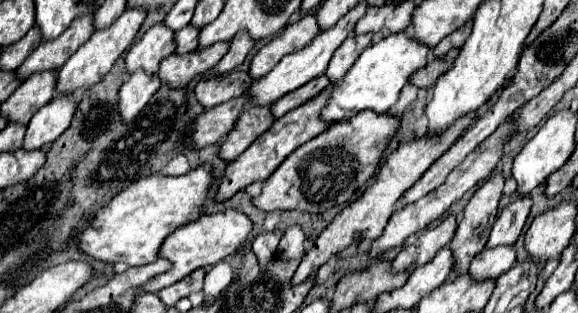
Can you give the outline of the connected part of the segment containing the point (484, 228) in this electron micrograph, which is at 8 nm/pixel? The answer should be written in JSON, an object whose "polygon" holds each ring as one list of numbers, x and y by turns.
{"polygon":[[494,174,484,186,476,190,468,206,464,208,464,218,456,228,456,236,450,246,454,248,456,270,460,274,468,272,470,260,486,246,494,220,498,216,498,202,502,198,504,178]]}

